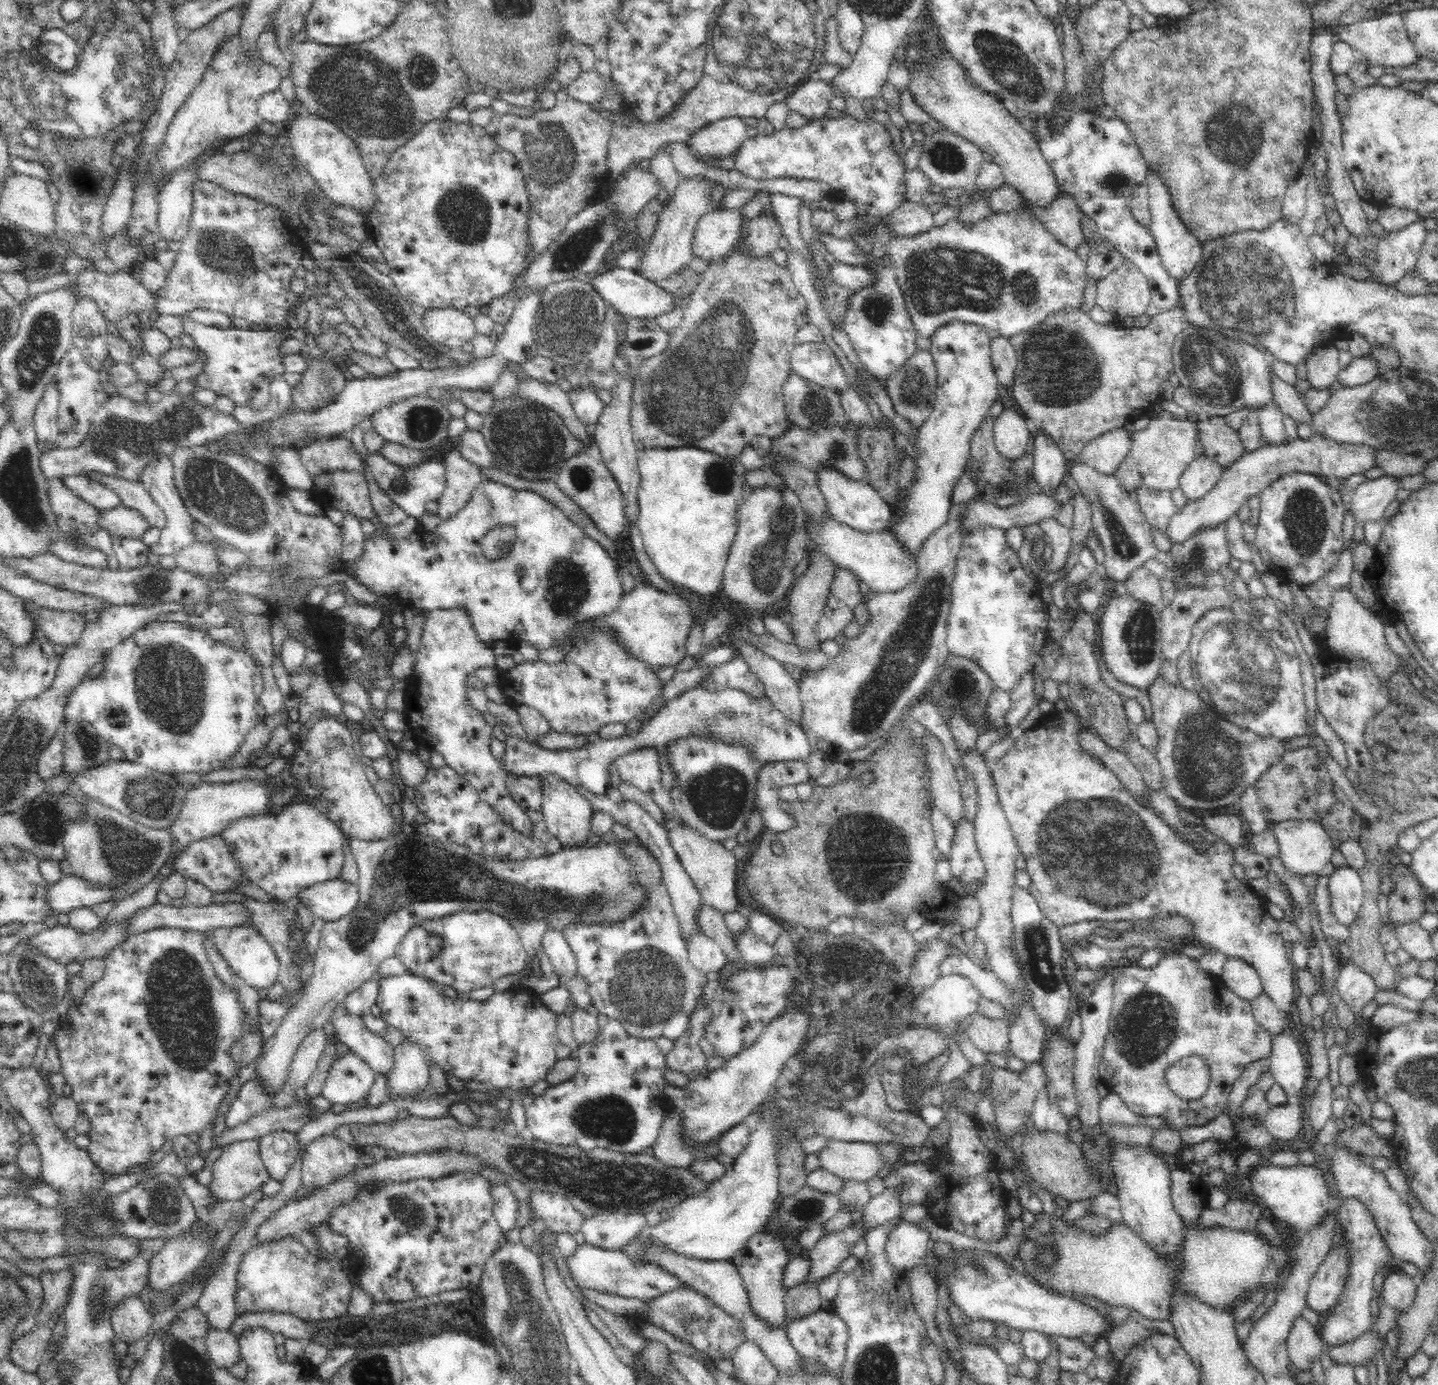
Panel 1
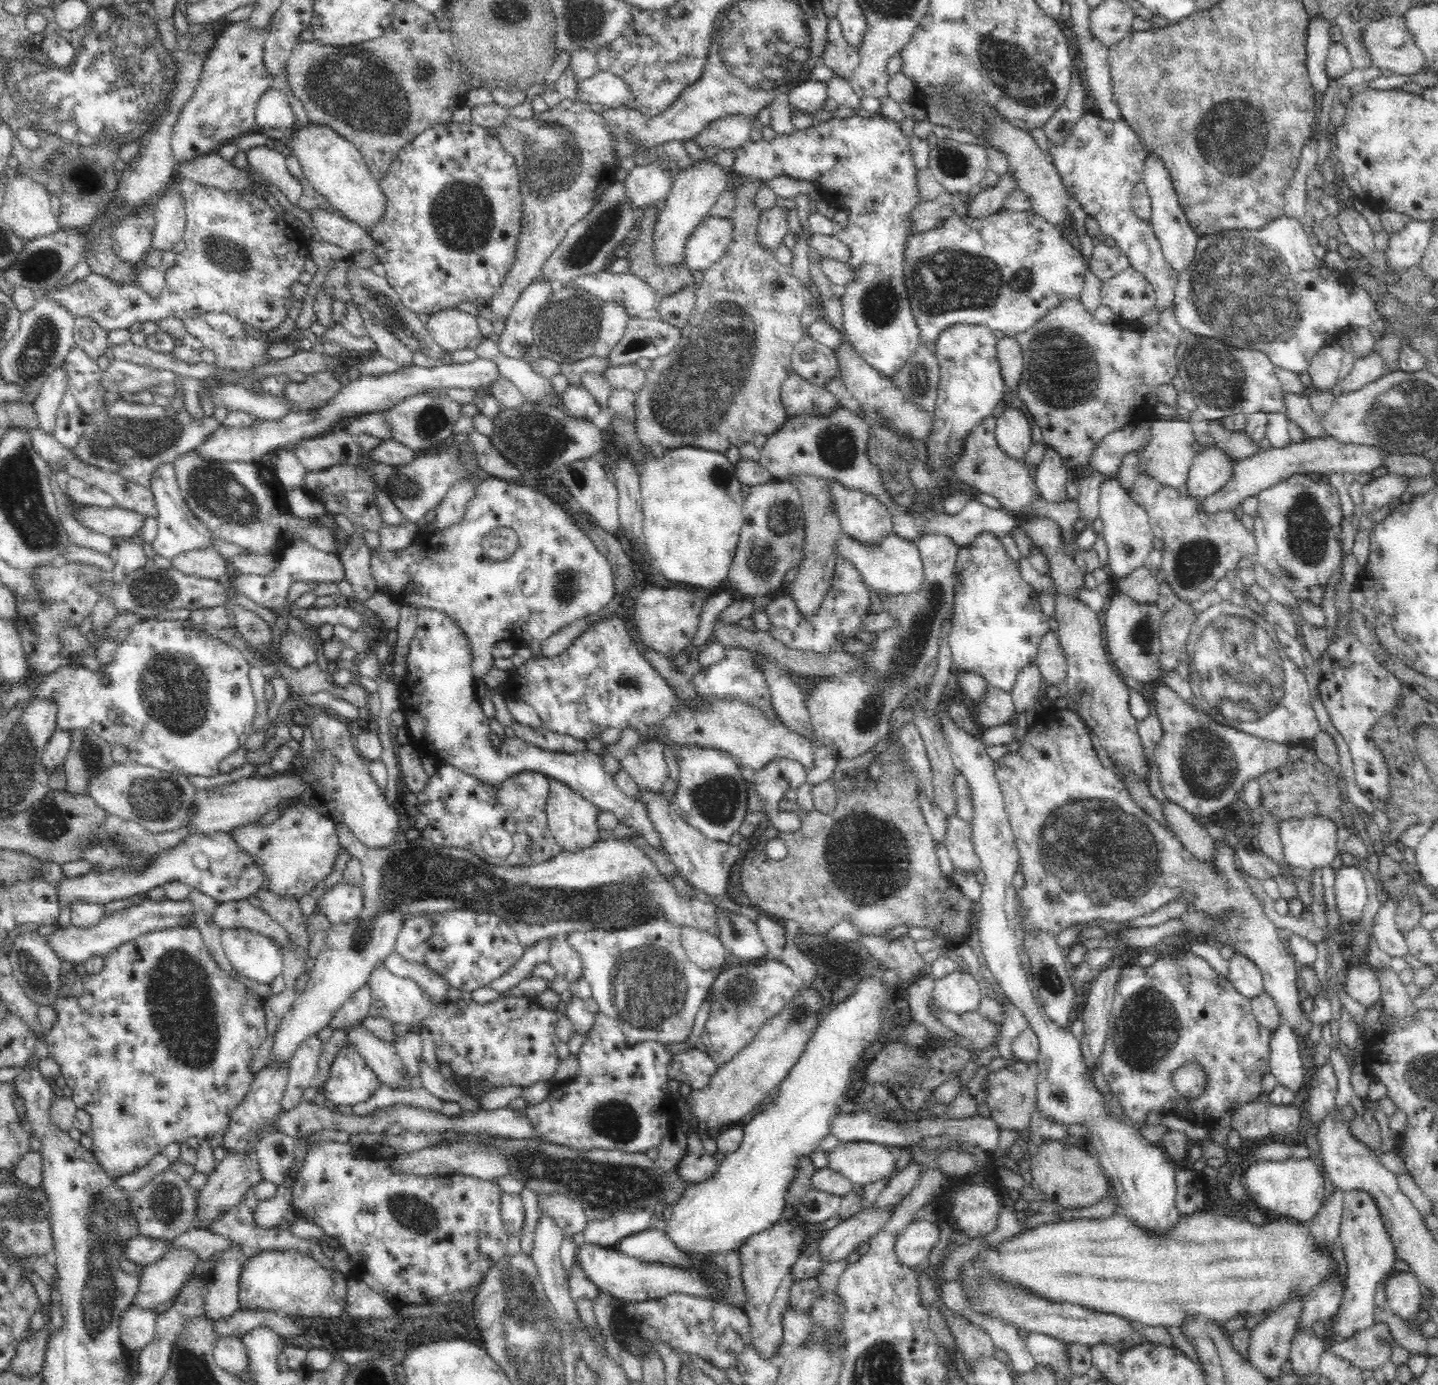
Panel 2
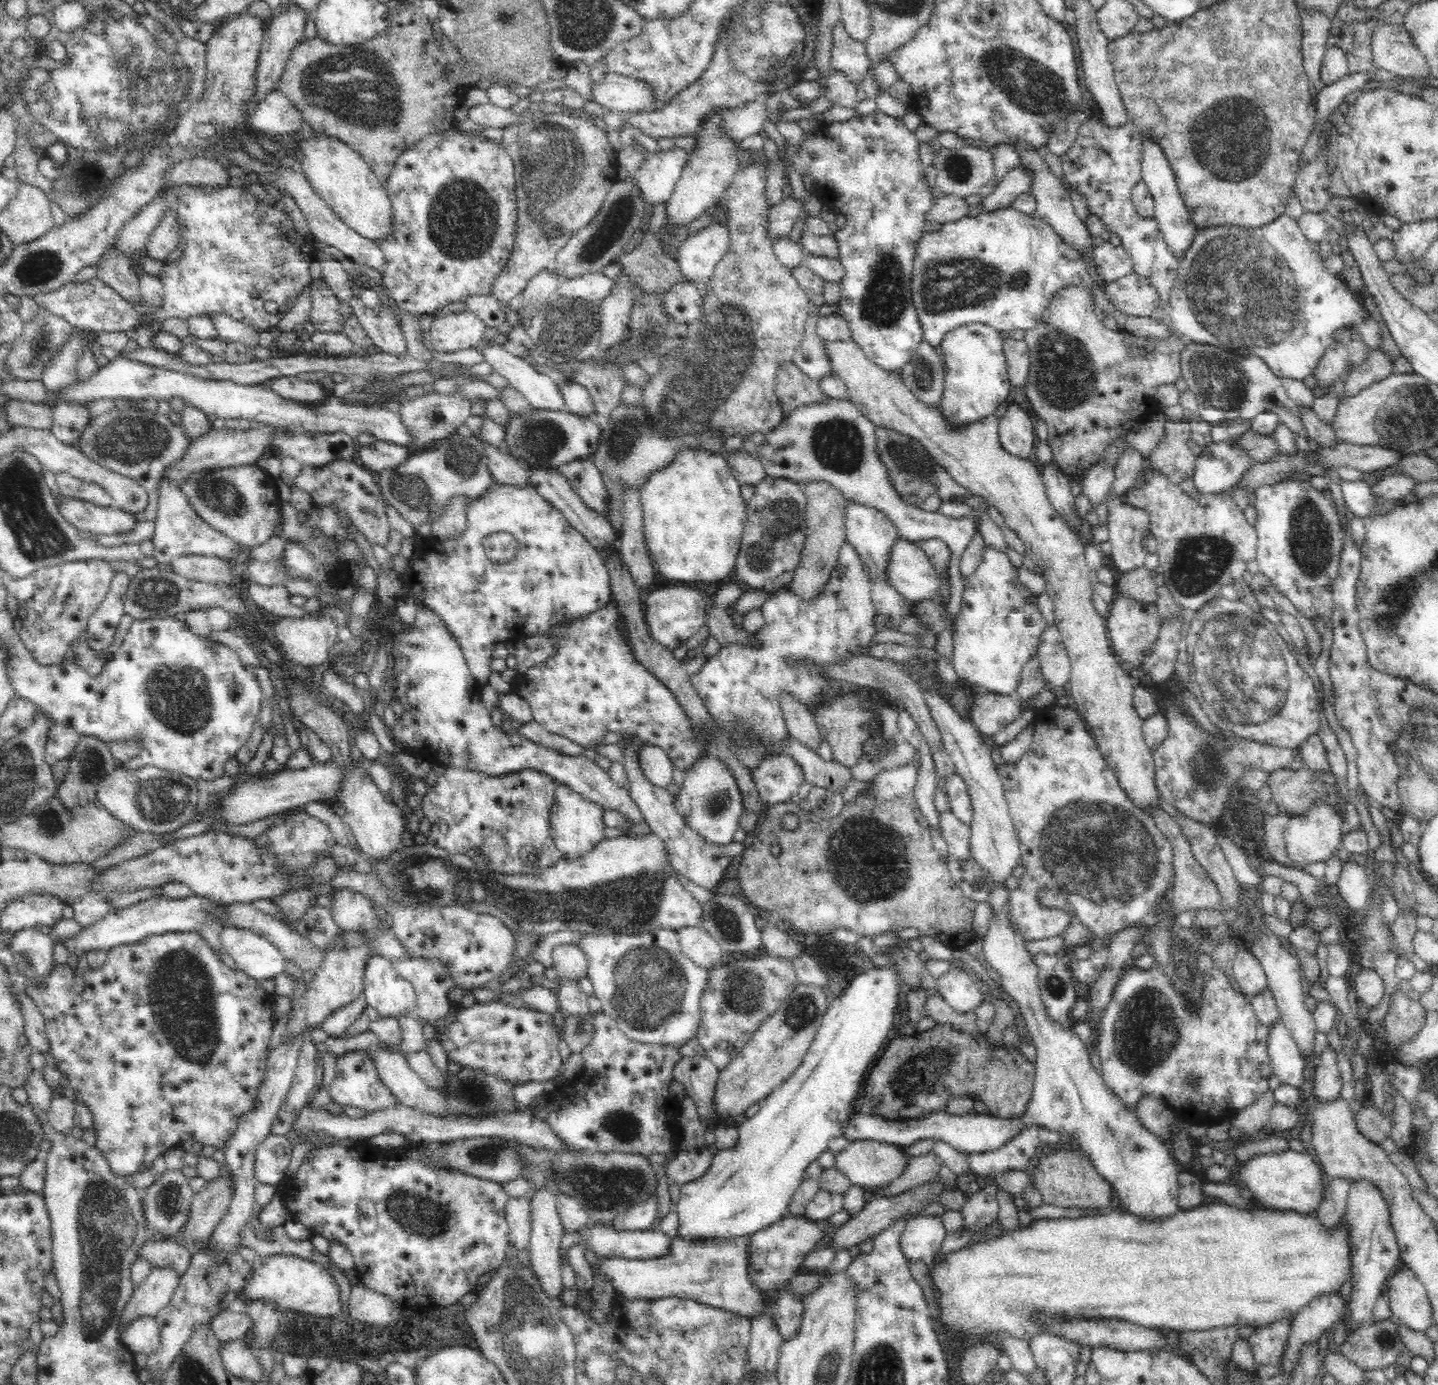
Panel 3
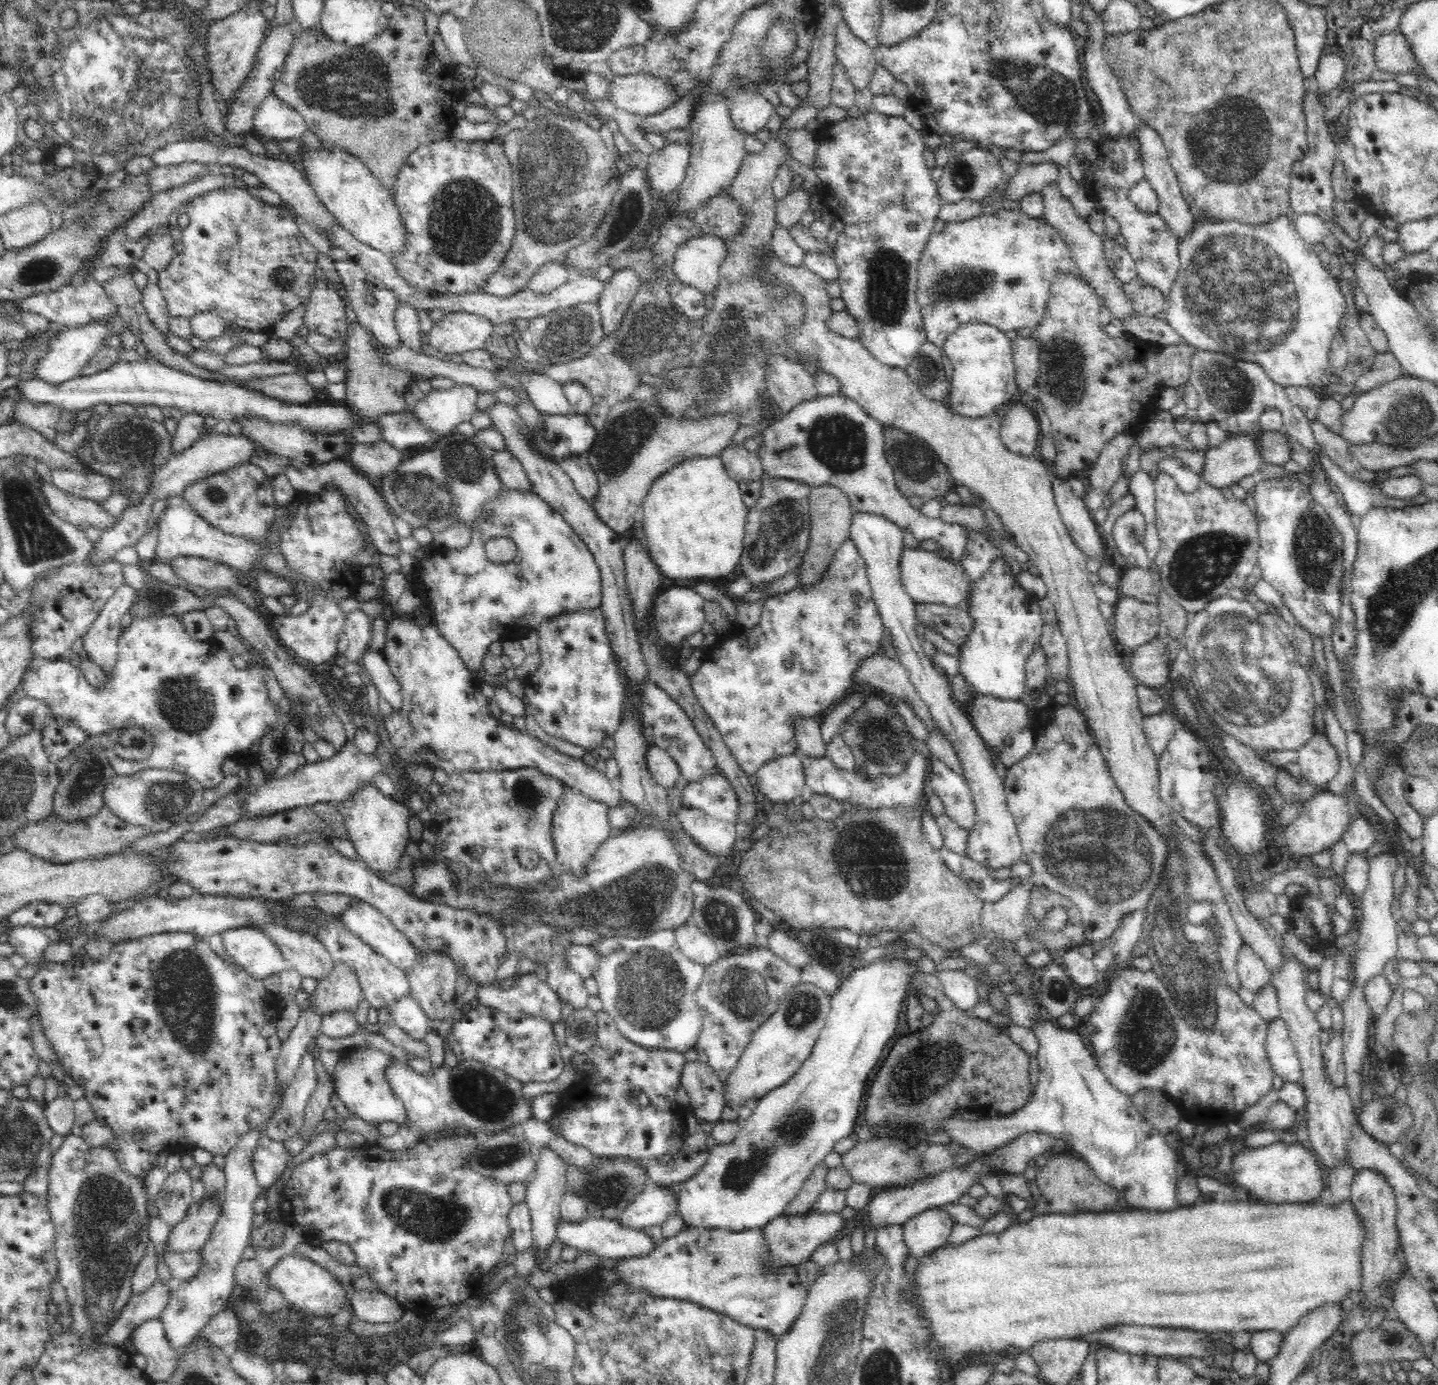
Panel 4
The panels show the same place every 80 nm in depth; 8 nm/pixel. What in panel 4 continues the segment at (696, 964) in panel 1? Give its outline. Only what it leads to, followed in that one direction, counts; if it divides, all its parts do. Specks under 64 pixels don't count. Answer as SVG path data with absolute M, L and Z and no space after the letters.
M693 922L676 929L675 938L679 950L703 967L714 964L722 955L710 936L697 928Z

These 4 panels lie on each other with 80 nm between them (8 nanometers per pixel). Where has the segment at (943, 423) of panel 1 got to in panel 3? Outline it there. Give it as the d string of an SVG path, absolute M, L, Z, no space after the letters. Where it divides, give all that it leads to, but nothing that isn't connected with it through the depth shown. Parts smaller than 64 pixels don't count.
M979 323L958 326L942 338L944 388L937 407L946 428L969 427L985 416L993 415L994 410L1007 400L1011 387L1007 380L1002 340L994 328Z

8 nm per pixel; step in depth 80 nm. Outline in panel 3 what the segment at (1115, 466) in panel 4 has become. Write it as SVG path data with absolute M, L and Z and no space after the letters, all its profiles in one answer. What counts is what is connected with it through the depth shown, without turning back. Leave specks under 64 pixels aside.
M1100 462L1086 470L1080 486L1081 494L1088 499L1090 512L1096 512L1096 508L1104 502L1104 497L1115 479L1113 470L1114 468L1108 468Z

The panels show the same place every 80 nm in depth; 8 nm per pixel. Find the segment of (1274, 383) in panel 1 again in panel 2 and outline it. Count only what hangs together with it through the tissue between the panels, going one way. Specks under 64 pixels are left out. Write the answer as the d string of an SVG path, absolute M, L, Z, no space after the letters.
M1283 391L1283 412L1312 438L1326 438L1319 416L1311 407L1309 397Z

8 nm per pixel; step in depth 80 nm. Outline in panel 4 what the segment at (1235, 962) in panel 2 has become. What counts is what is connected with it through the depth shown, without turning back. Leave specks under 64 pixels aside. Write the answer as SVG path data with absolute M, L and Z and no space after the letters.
M1248 944L1241 946L1235 967L1239 984L1254 993L1262 990L1266 984L1271 982L1268 967L1262 957L1256 954Z

